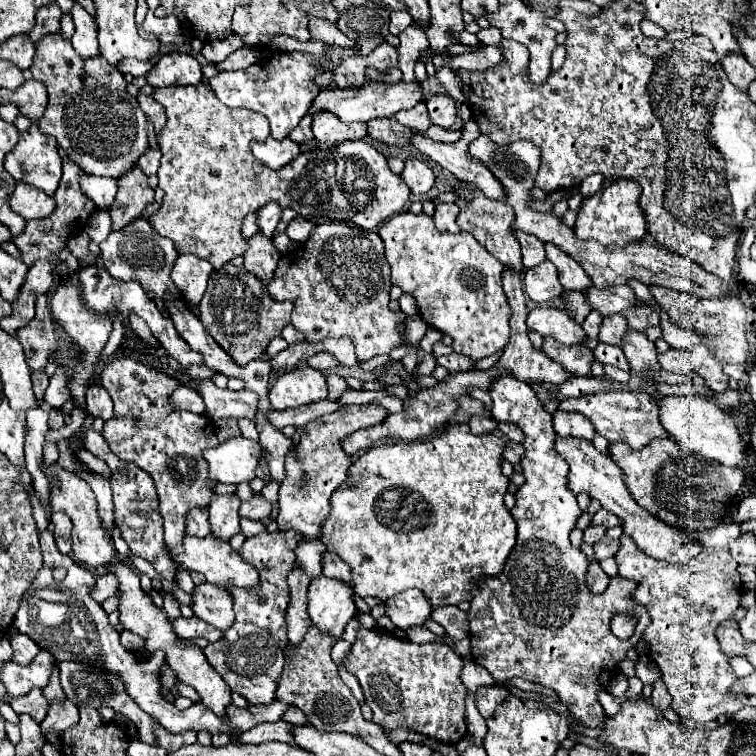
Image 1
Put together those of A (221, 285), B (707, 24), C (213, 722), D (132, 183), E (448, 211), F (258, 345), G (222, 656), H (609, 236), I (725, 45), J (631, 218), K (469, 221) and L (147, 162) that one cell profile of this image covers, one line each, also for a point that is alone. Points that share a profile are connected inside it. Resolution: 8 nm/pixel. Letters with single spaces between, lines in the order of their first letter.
A F
B I
C
D
E
G
H J
K
L

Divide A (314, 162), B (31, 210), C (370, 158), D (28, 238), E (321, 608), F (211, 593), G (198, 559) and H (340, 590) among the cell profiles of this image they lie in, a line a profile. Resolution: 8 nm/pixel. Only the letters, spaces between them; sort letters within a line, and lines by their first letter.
A C
B
D
E H
F
G

